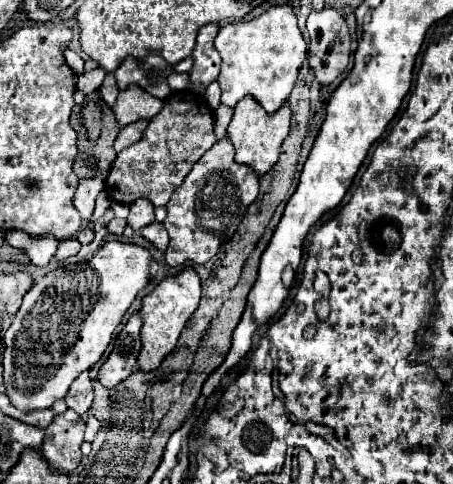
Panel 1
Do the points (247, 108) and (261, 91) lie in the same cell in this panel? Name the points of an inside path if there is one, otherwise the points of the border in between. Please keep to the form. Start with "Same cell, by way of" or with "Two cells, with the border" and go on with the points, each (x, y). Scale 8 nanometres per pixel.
Two cells, with the border (233, 108), (246, 95), (254, 97), (268, 113), (275, 113), (282, 105), (286, 104)

